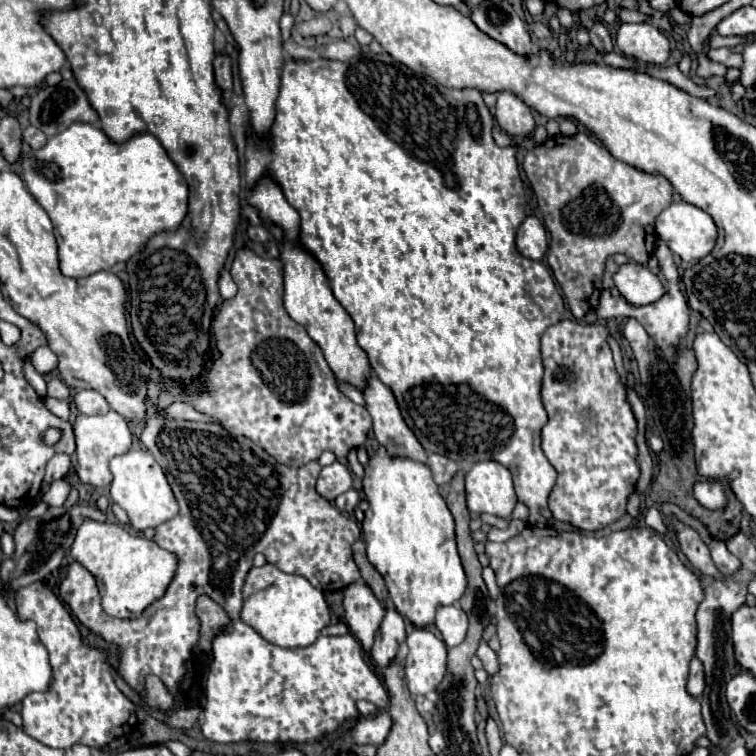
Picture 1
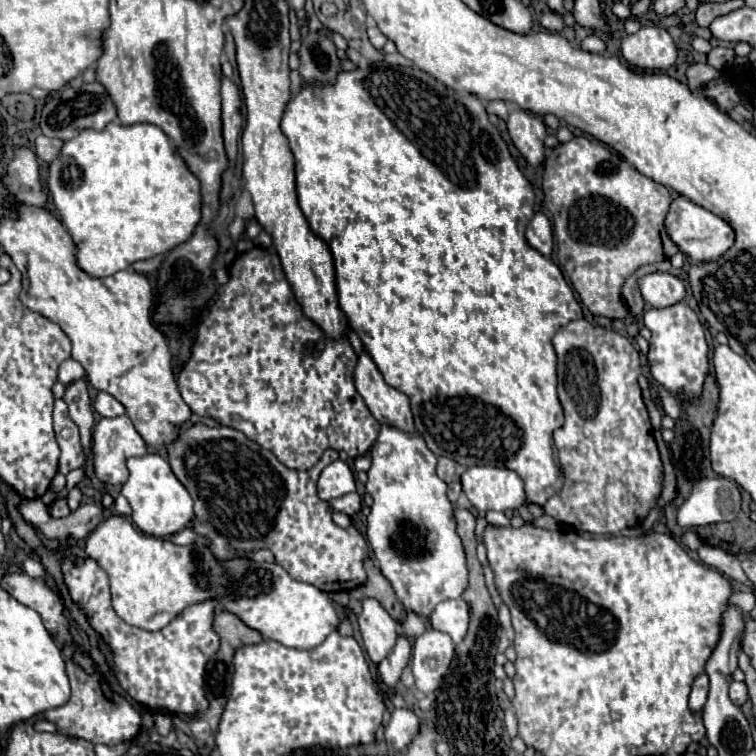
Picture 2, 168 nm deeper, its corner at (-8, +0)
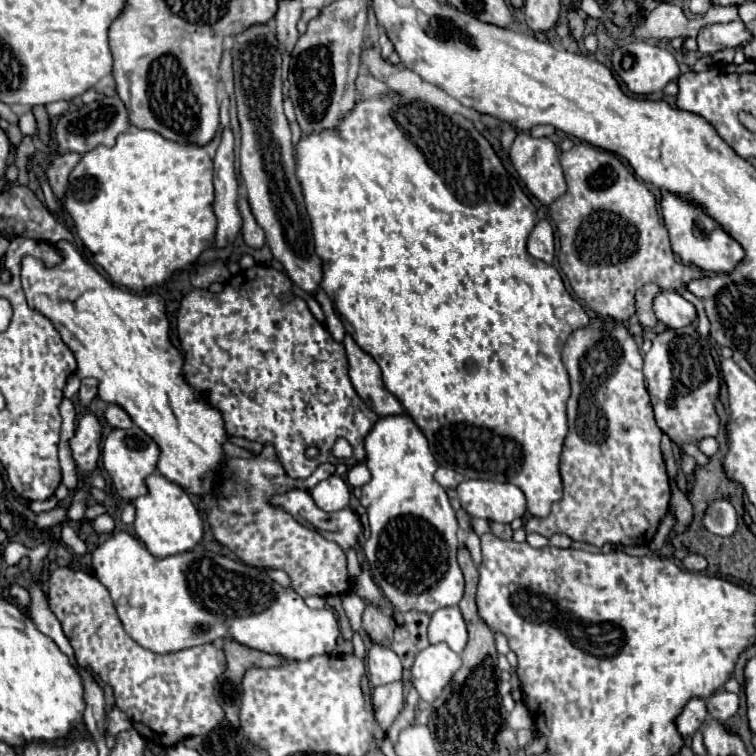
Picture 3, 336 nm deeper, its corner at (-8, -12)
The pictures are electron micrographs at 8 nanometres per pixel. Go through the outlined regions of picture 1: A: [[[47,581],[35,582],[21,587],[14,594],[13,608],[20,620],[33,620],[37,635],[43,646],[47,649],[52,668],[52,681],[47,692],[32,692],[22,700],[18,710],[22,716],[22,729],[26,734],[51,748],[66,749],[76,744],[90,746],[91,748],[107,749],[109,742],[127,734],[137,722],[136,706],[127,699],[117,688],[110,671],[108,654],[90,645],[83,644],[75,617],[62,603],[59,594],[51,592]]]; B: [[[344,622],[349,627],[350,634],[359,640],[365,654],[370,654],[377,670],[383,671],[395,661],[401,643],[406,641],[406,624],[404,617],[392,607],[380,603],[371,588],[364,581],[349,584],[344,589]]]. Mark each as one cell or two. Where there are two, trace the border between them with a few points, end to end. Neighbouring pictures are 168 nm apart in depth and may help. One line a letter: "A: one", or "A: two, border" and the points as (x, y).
A: one
B: two, border (387, 607), (380, 626), (376, 631), (370, 653)

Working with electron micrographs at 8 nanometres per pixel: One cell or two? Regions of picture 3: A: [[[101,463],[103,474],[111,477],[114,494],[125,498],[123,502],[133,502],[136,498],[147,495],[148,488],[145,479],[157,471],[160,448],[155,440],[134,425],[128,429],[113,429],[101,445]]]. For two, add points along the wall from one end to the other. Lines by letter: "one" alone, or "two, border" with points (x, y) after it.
A: one

